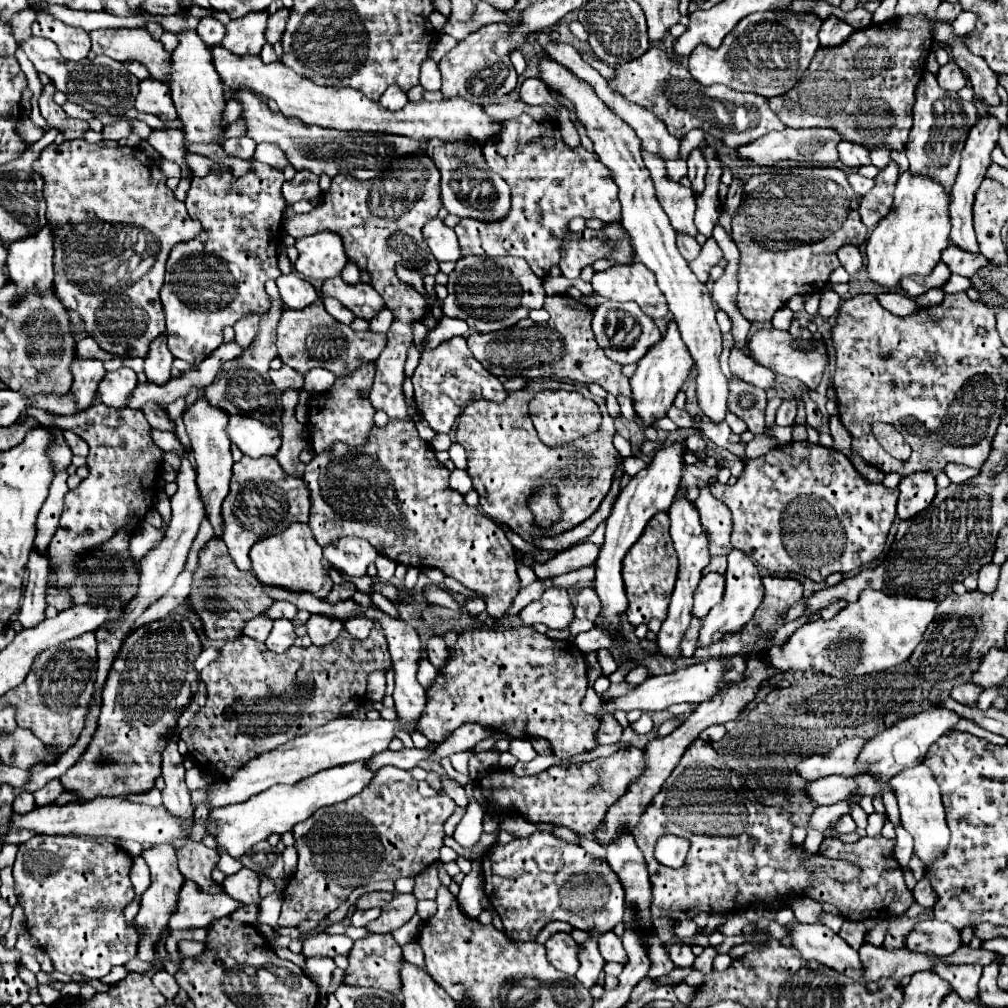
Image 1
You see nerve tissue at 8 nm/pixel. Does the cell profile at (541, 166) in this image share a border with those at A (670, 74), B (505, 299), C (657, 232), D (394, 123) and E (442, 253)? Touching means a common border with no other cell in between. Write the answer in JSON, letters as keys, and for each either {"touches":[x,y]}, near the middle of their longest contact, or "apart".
{"A":"apart","B":{"touches":[530,267]},"C":{"touches":[613,181]},"D":{"touches":[492,137]},"E":{"touches":[458,241]}}

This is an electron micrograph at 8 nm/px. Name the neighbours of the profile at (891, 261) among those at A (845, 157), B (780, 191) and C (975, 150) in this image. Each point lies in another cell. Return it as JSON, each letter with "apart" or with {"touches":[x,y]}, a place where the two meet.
{"A":"apart","B":{"touches":[867,239]},"C":{"touches":[949,216]}}

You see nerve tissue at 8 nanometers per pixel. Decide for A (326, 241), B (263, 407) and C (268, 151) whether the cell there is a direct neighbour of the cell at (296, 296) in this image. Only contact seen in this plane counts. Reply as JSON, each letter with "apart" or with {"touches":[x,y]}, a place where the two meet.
{"A":{"touches":[302,277]},"B":{"touches":[282,301]},"C":"apart"}

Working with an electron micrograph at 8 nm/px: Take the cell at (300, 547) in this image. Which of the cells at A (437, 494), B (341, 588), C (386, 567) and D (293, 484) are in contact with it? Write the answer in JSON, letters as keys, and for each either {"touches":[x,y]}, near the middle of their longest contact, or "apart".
{"A":{"touches":[314,536]},"B":{"touches":[330,578]},"C":"apart","D":{"touches":[269,536]}}

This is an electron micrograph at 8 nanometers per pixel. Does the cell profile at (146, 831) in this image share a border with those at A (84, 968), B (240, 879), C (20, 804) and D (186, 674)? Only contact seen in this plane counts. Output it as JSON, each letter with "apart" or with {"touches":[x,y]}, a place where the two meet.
{"A":{"touches":[70,835]},"B":"apart","C":{"touches":[24,812]},"D":{"touches":[99,796]}}

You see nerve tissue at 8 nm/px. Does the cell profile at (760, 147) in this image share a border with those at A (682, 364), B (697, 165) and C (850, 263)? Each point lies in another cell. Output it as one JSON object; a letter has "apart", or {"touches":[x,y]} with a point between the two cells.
{"A":"apart","B":"apart","C":"apart"}

